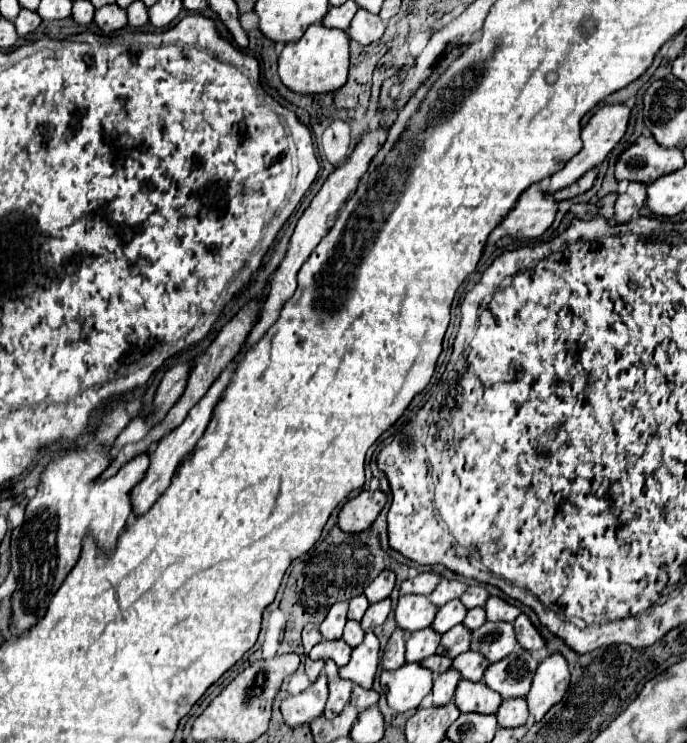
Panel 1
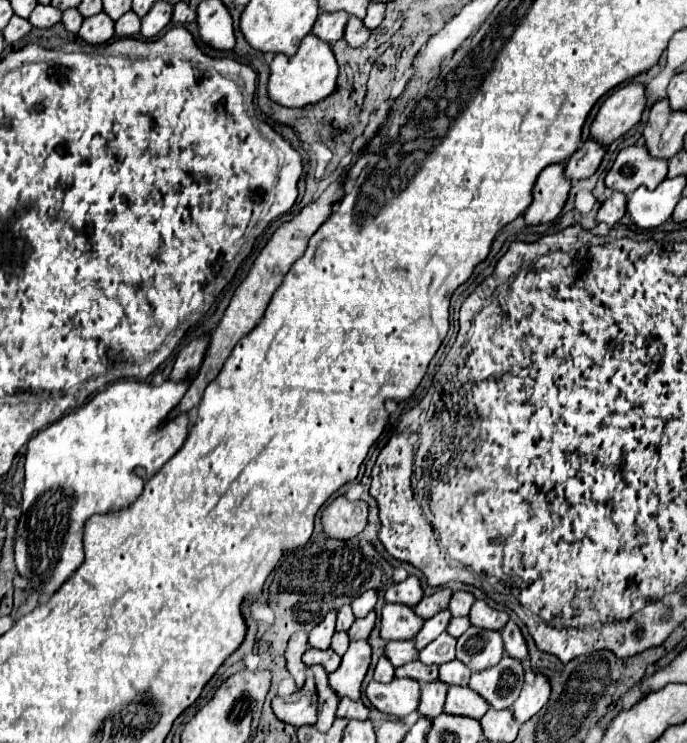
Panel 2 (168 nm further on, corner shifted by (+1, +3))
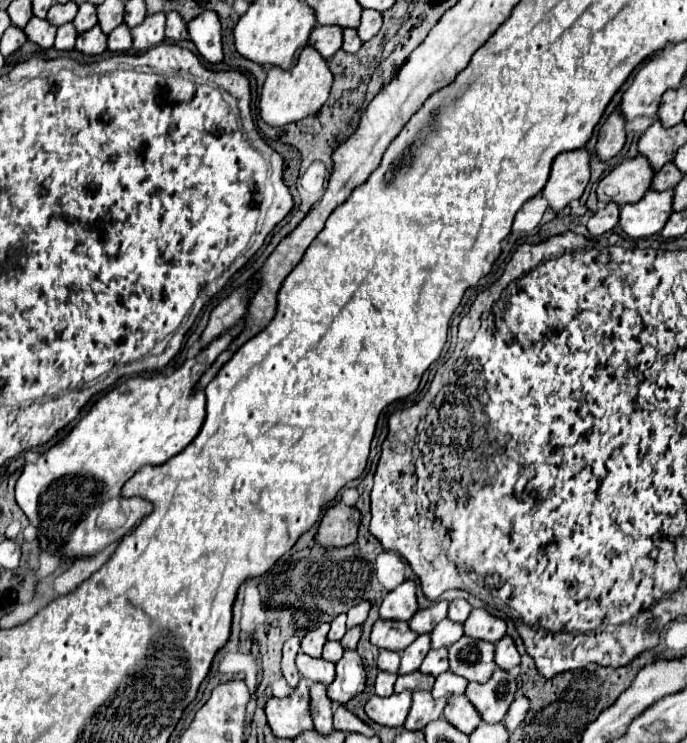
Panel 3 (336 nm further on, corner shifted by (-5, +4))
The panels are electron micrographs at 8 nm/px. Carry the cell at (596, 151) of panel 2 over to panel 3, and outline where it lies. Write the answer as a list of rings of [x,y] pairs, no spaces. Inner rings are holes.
[[[618,109],[606,119],[606,123],[600,127],[598,143],[596,143],[596,157],[600,161],[608,161],[614,155],[622,151],[626,143],[626,131],[624,131],[624,119],[618,113]]]

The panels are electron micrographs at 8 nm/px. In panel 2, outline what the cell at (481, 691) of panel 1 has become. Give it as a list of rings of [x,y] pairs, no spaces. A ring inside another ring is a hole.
[[[450,686],[444,712],[454,716],[468,716],[474,720],[480,720],[488,712],[488,704],[478,694],[472,694],[468,686]]]

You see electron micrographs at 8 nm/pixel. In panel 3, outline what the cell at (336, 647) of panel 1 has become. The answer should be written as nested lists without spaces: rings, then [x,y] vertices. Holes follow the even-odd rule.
[[[298,653],[296,667],[310,681],[320,681],[324,685],[330,685],[334,681],[334,663],[322,661],[322,657],[316,659],[316,657],[306,657],[306,653]]]

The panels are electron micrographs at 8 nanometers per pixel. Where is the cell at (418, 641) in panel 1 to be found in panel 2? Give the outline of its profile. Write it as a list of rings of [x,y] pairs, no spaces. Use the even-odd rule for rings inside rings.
[[[388,642],[384,656],[392,662],[394,668],[404,666],[418,658],[418,650],[412,646],[412,642]]]

